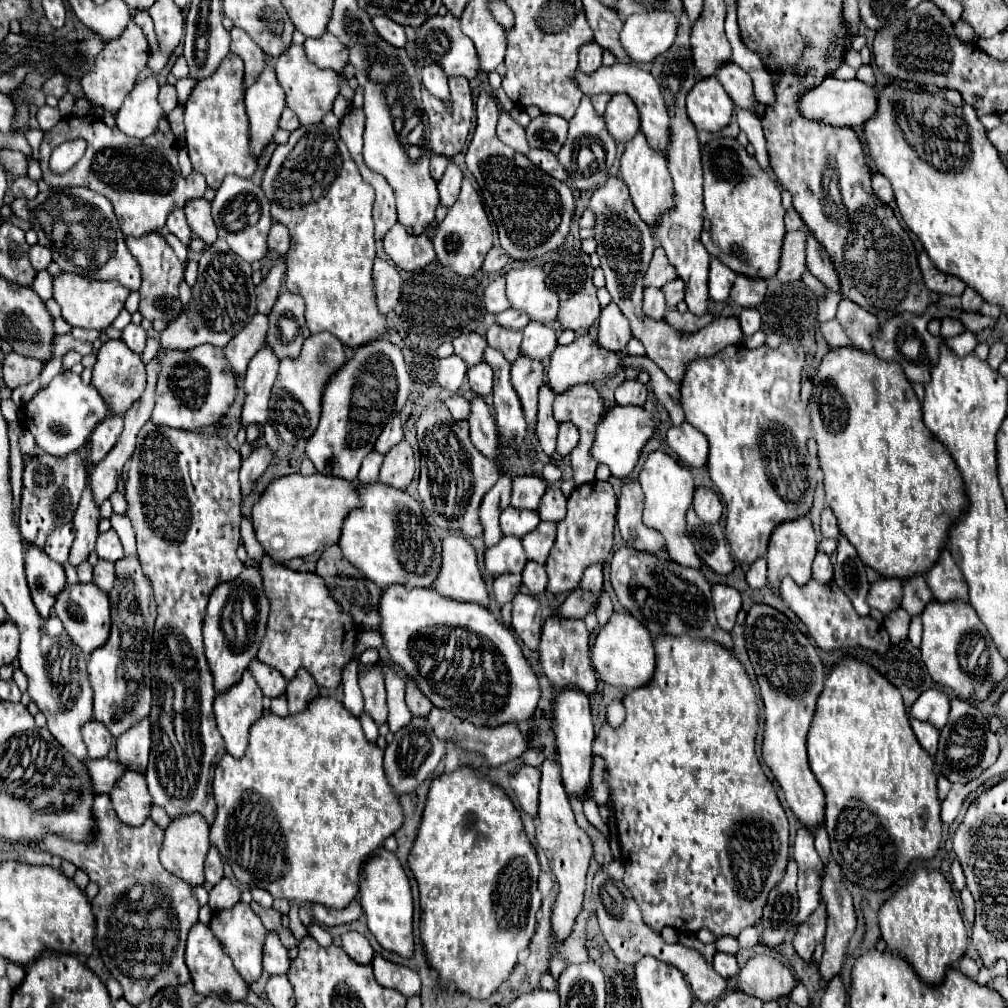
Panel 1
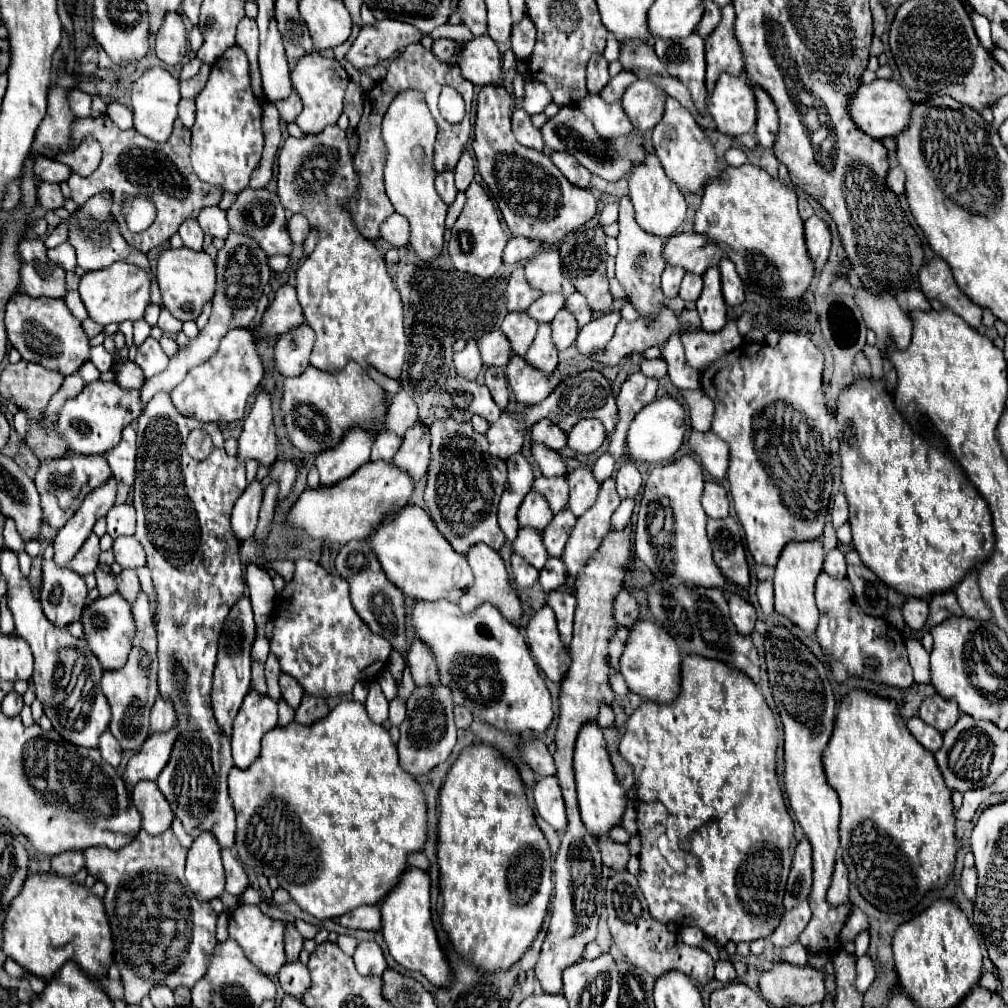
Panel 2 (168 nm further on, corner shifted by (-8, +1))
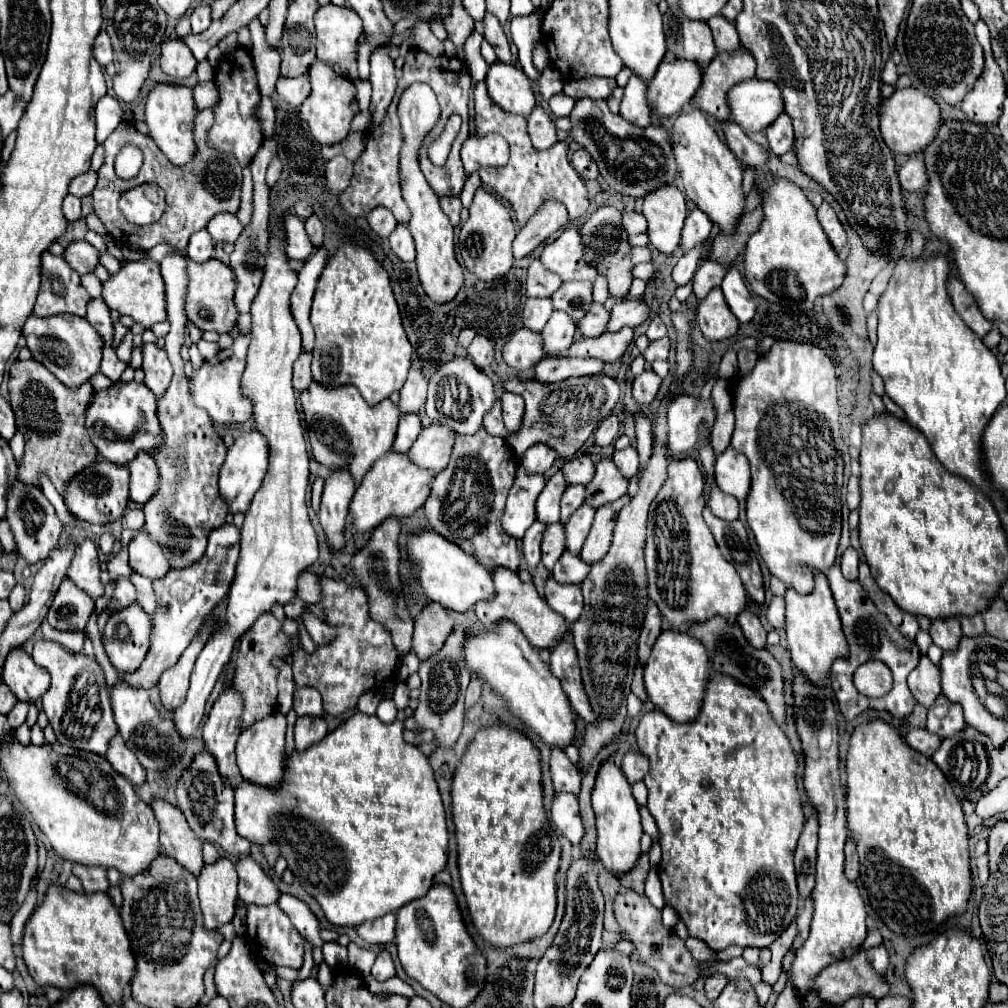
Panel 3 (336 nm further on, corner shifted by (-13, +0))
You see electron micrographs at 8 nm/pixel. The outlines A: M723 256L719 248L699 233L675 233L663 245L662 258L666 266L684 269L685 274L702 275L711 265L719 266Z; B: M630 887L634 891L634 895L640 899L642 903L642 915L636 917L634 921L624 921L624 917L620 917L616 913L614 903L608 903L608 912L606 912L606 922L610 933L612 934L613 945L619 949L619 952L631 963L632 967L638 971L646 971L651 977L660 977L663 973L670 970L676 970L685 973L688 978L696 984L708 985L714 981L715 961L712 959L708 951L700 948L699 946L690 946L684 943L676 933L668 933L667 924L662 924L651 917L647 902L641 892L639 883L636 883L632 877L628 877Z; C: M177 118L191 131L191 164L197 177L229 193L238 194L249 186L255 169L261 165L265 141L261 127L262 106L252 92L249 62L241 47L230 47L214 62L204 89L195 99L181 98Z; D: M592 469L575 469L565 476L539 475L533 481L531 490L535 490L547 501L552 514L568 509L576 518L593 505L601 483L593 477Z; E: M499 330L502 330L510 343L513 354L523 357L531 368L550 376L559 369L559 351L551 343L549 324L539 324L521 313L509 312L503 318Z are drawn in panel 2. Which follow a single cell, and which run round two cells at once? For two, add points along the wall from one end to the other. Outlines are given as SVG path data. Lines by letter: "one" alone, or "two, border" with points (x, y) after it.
A: one
B: one
C: two, border (195, 99), (194, 122), (191, 131)
D: two, border (565, 476), (568, 487), (565, 507)
E: two, border (539, 324), (535, 336), (523, 356)

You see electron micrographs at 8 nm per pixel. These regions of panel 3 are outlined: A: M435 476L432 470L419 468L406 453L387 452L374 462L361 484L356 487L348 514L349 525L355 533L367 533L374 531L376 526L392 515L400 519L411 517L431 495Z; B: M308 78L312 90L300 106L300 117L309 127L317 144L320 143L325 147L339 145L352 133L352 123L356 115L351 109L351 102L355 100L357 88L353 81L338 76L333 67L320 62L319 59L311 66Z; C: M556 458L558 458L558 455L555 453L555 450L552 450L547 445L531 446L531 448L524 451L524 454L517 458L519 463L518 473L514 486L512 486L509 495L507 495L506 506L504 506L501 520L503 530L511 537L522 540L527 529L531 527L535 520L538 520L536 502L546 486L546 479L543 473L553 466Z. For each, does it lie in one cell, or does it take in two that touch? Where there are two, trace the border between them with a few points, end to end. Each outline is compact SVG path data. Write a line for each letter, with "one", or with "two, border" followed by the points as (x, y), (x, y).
A: one
B: one
C: two, border (519, 465), (528, 474), (540, 473), (542, 475)

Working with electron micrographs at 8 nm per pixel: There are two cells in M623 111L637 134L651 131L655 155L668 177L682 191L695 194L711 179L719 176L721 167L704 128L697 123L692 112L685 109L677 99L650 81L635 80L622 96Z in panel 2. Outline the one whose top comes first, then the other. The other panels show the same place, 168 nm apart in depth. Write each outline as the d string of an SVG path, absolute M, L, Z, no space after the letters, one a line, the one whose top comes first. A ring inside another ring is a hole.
M635 80L626 88L622 107L637 134L654 130L654 126L661 121L666 96L667 92L650 81Z
M666 96L662 119L651 133L655 155L668 177L680 190L695 194L704 185L709 184L711 179L719 176L722 169L704 128L697 123L693 113L685 109L674 97Z

